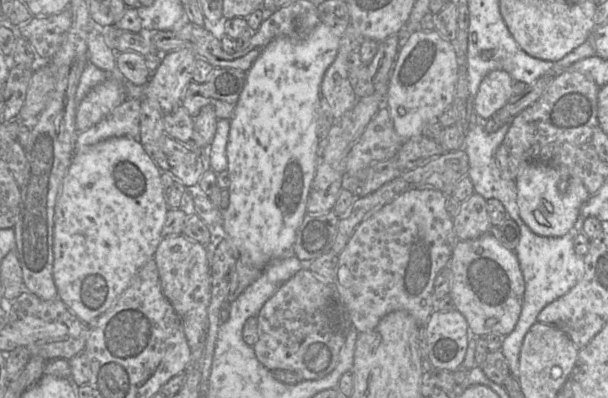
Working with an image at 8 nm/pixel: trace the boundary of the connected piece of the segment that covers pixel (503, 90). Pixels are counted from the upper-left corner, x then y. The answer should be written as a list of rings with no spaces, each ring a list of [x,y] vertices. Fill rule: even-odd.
[[[503,70],[491,71],[483,78],[474,99],[474,112],[479,119],[490,119],[514,97],[513,83]]]

